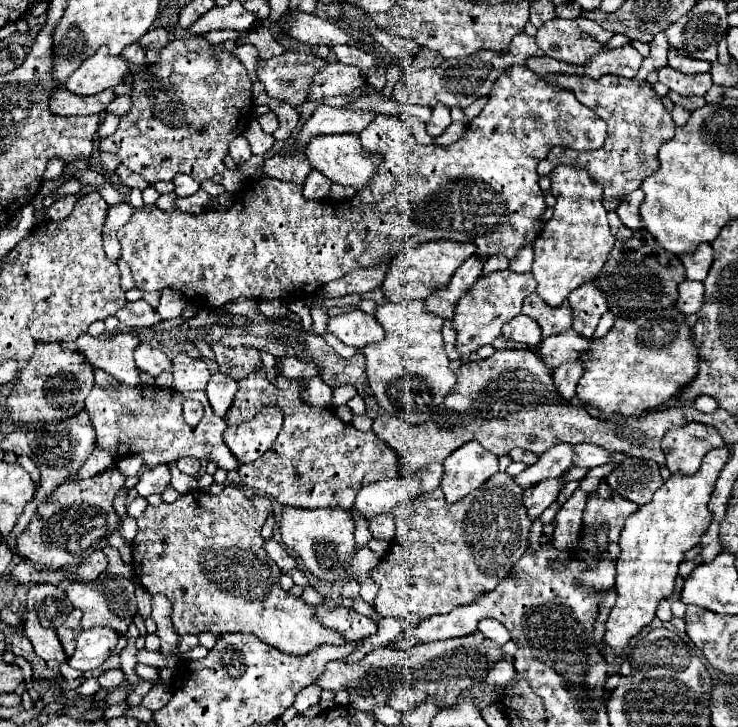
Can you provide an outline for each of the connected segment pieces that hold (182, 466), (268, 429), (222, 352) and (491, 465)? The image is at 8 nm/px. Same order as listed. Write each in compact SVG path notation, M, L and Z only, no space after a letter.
M178 458L176 466L178 466L180 472L194 476L200 470L200 460L196 460L196 458Z
M274 404L266 406L250 422L232 426L224 432L224 442L240 464L260 458L278 438L282 430L282 410Z
M210 344L210 350L214 352L214 358L220 366L220 372L232 376L234 380L242 380L250 372L254 372L258 366L262 366L258 350L250 346L222 346L222 344Z
M466 442L444 460L442 492L448 504L458 502L478 490L492 474L498 472L498 456L482 450L478 442Z

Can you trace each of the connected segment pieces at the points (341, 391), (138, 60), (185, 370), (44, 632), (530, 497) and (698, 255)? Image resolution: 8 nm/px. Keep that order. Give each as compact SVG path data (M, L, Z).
M338 386L338 390L334 390L332 394L332 406L344 406L354 394L356 394L354 386Z
M130 44L122 50L122 58L132 64L132 66L138 66L138 68L144 68L146 66L146 60L144 60L144 50L138 46L138 44Z
M186 352L176 354L172 360L174 364L174 390L188 392L188 390L204 390L210 380L210 370L206 362L200 358L192 358Z
M30 610L26 614L26 628L24 628L26 638L32 642L36 654L46 662L46 666L54 672L60 670L60 666L68 660L66 652L62 650L62 644L58 642L56 630L54 628L44 628L36 614Z
M542 480L542 482L522 490L522 500L528 510L530 520L536 520L556 500L560 488L562 488L562 484L558 480Z
M704 242L702 246L698 246L696 252L682 254L680 260L686 266L686 278L702 282L706 278L706 274L710 272L710 266L714 262L714 250L708 242Z

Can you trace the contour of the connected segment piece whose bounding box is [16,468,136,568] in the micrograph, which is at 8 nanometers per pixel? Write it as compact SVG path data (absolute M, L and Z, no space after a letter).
M110 468L88 480L74 480L66 482L66 486L58 486L48 502L38 506L36 516L20 534L16 554L36 566L64 568L80 564L94 550L102 550L116 530L120 530L124 540L132 542L136 538L136 520L132 516L120 518L112 504L122 486L124 476L118 472L118 468Z

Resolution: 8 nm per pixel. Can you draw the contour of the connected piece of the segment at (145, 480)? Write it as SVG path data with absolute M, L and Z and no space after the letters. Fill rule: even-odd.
M162 464L150 470L144 470L140 474L140 480L136 484L136 492L140 496L150 496L150 494L162 494L170 484L170 466Z

